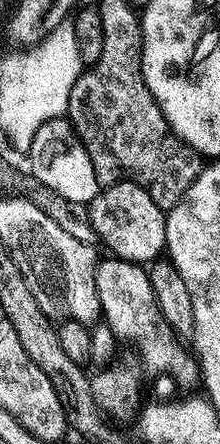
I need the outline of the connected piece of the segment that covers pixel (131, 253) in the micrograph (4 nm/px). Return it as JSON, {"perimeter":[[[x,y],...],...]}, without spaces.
{"perimeter":[[[124,180],[114,182],[112,186],[105,186],[100,189],[99,195],[89,204],[92,227],[95,229],[95,237],[100,243],[102,241],[111,249],[114,257],[129,262],[150,264],[164,253],[167,244],[167,216],[165,211],[157,204],[153,204],[153,196],[145,192],[135,182]]]}

